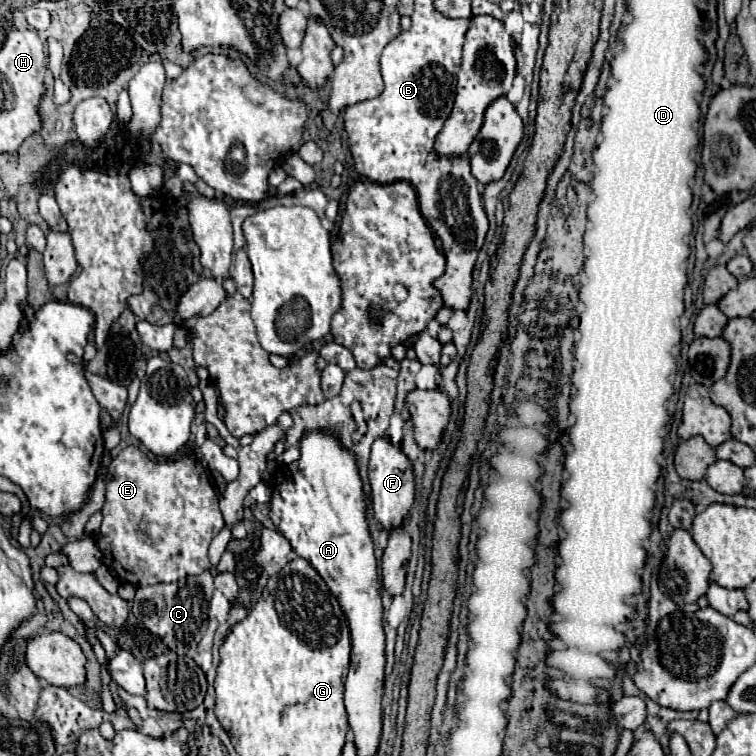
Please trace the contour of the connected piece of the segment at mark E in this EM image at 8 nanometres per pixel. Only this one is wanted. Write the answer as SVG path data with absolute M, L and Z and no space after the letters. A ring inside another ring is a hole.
M135 445L125 447L109 465L107 493L103 505L103 523L95 535L97 547L103 553L103 563L125 583L135 587L147 587L155 583L170 583L191 575L201 575L211 569L207 549L211 539L223 529L223 515L219 511L219 497L209 483L209 473L199 459L185 453L165 459L149 457ZM149 523L157 523L165 529L161 541L151 541L145 533Z

